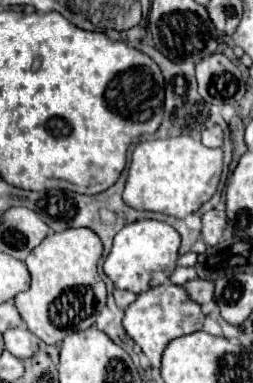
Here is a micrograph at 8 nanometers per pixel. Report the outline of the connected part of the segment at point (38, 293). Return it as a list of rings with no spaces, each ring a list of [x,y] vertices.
[[[72,228],[48,232],[48,238],[26,258],[32,274],[32,284],[16,296],[16,308],[26,322],[26,328],[46,344],[60,344],[68,334],[86,330],[96,322],[96,316],[106,306],[106,284],[98,276],[98,260],[104,246],[98,234],[90,228]]]

